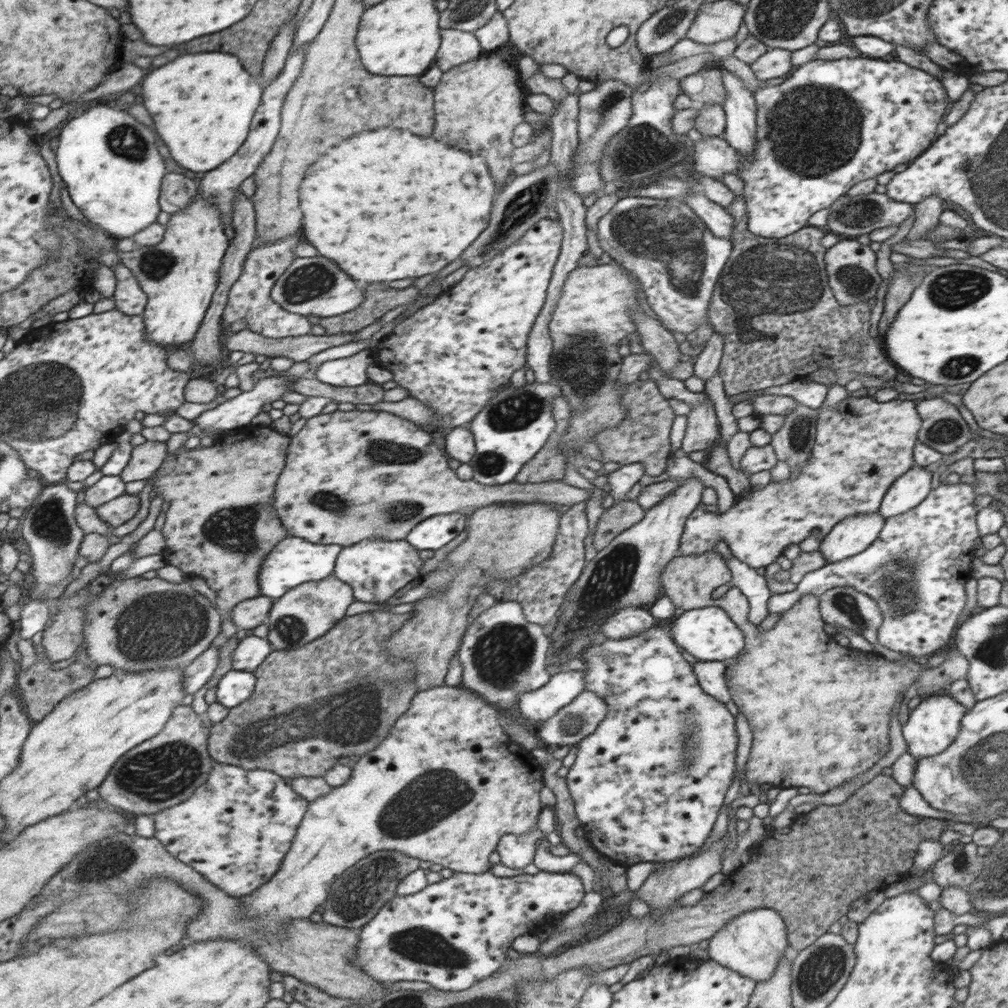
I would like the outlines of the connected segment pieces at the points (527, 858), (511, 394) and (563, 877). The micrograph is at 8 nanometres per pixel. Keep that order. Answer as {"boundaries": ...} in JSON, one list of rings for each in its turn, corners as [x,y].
{"boundaries":[[[[539,829],[527,835],[505,835],[498,842],[497,854],[499,862],[507,868],[523,868],[532,862],[538,842],[543,838]]],[[[518,381],[513,385],[501,388],[485,404],[467,427],[474,440],[474,455],[469,464],[472,468],[472,479],[479,484],[500,485],[513,481],[513,477],[525,462],[529,462],[539,448],[545,444],[556,428],[552,416],[552,400],[560,394],[560,388],[551,383],[526,383]]],[[[538,871],[533,875],[497,877],[490,872],[452,873],[449,878],[428,884],[415,894],[394,895],[389,899],[367,924],[356,930],[360,942],[354,961],[380,983],[419,980],[441,991],[464,991],[499,970],[506,961],[505,948],[509,948],[513,938],[525,934],[531,926],[535,928],[541,924],[545,916],[559,915],[563,912],[563,902],[581,902],[583,898],[581,882],[573,874]]]]}

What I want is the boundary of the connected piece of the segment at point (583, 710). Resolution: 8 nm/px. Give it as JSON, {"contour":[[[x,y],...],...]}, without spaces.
{"contour":[[[583,690],[533,732],[547,744],[570,747],[591,735],[606,714],[605,701],[596,693]]]}

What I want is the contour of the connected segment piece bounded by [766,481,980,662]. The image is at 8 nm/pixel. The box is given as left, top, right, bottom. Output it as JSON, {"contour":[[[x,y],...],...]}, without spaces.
{"contour":[[[940,481],[931,492],[928,492],[923,502],[917,504],[911,511],[885,519],[877,539],[864,552],[807,572],[792,592],[769,596],[766,603],[767,612],[783,615],[805,595],[818,598],[835,587],[852,587],[857,592],[869,596],[882,612],[883,620],[876,628],[876,641],[879,646],[907,654],[912,660],[921,662],[927,660],[929,654],[947,644],[947,640],[955,630],[957,618],[965,608],[967,598],[963,584],[967,576],[971,578],[969,574],[971,548],[973,540],[977,538],[977,532],[980,532],[975,525],[978,509],[977,505],[973,504],[974,498],[970,484],[959,482],[948,485]]]}

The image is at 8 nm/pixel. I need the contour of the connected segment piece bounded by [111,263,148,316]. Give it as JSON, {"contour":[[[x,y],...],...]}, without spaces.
{"contour":[[[121,263],[117,264],[117,285],[111,298],[115,302],[115,308],[128,316],[139,316],[145,310],[148,296],[141,290],[141,286],[135,285],[135,276],[123,269]]]}

